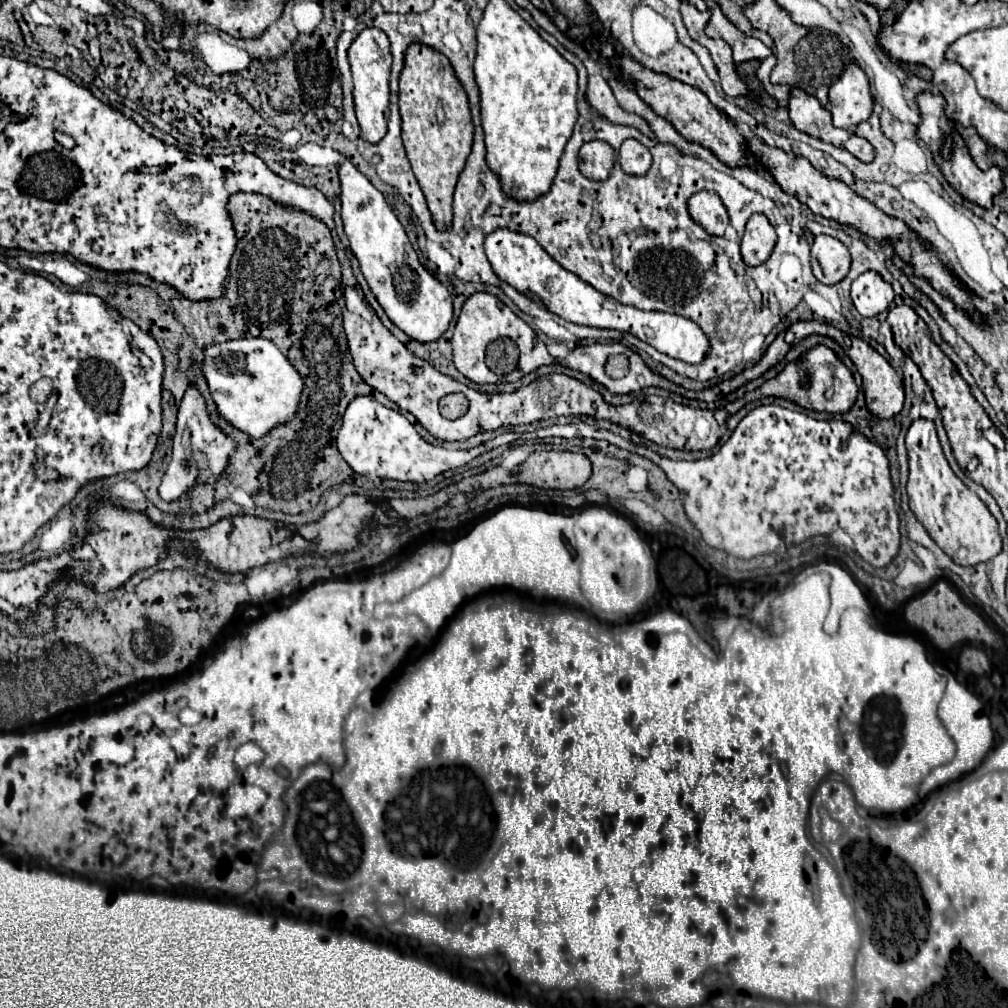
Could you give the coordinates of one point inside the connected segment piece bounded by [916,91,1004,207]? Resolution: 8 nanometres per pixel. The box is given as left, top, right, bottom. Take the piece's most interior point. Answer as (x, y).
(950, 154)

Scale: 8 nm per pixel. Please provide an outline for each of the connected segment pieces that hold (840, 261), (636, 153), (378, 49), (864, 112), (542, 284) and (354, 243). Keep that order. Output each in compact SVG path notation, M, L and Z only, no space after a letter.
M818 235L812 245L812 271L824 285L840 283L850 271L848 247L830 235Z
M626 139L618 151L620 165L626 173L632 175L644 175L652 165L650 151L636 139Z
M378 27L362 29L348 49L348 61L350 61L350 69L352 69L356 117L358 117L360 129L362 129L362 137L366 141L376 143L384 137L386 123L388 123L388 99L390 99L388 77L390 77L390 67L392 67L388 35Z
M848 65L842 77L830 87L832 121L840 129L852 129L872 115L874 99L870 95L870 85L866 73L856 65Z
M500 227L492 233L486 235L484 241L486 255L492 263L494 273L518 289L520 293L528 295L532 293L542 301L542 305L560 315L566 321L578 323L578 325L588 325L588 327L598 327L598 329L616 329L624 333L632 333L638 339L650 343L658 351L682 359L686 363L700 363L706 353L708 353L708 339L704 337L702 329L680 315L674 313L664 313L664 311L642 311L630 305L618 303L614 297L608 297L600 291L596 291L590 283L582 281L576 273L564 269L560 263L556 263L544 247L530 235L526 233L516 233L506 227Z
M348 159L338 167L342 183L342 221L350 239L350 249L356 255L360 269L376 295L378 303L406 335L420 343L436 341L444 335L452 321L452 295L430 275L414 251L402 223L386 203L384 195L362 175Z

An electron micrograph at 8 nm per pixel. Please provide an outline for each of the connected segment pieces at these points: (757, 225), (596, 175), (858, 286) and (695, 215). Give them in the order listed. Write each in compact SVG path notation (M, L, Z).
M752 215L746 223L746 231L742 237L742 259L746 265L760 265L764 263L776 245L776 231L774 225L768 221L766 215Z
M590 141L580 149L580 173L594 181L606 181L614 167L614 149L606 141Z
M876 271L862 273L852 283L852 301L862 317L874 317L882 313L894 299L894 289Z
M698 191L688 201L688 211L696 223L700 223L710 235L724 235L730 217L728 211L714 191Z

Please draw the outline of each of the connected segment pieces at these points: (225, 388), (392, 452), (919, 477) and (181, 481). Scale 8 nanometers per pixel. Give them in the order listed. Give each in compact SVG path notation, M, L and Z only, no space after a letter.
M232 339L208 345L208 389L218 413L250 437L264 437L268 429L290 421L300 403L302 379L288 357L268 339Z
M358 395L348 403L348 407L342 415L342 427L336 435L336 443L338 443L338 451L342 453L342 457L360 475L424 483L424 481L432 481L436 475L440 475L448 469L458 469L462 465L466 465L468 461L482 455L484 451L490 451L490 449L500 447L504 443L510 443L514 439L538 439L538 437L572 439L574 437L574 423L570 423L570 425L550 425L550 427L544 427L544 429L536 429L532 433L508 431L508 433L502 433L496 439L490 439L490 441L486 441L478 447L452 451L452 449L444 449L444 447L430 445L428 441L424 441L418 435L418 431L414 429L414 425L404 415L400 415L398 411L384 407L382 403L378 403L370 395Z
M912 421L906 433L906 449L910 459L910 479L906 487L910 509L924 525L928 535L936 541L936 545L958 565L976 565L996 557L1002 549L998 523L988 507L980 501L980 497L976 497L976 493L972 493L950 469L942 453L934 421Z
M188 387L186 395L182 399L182 405L180 405L176 435L174 435L174 455L172 455L172 463L162 479L160 497L164 501L176 501L184 493L188 493L188 489L192 485L196 485L196 481L200 481L200 483L216 481L216 477L222 475L234 447L236 445L232 445L232 441L228 441L228 437L224 437L224 433L208 419L206 403L204 403L202 395L198 393L198 389Z

